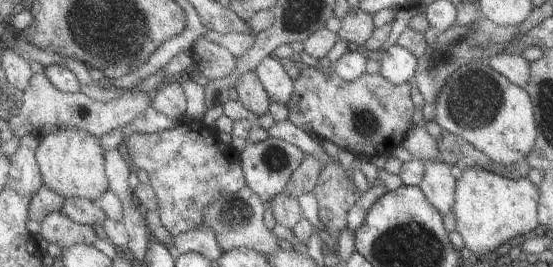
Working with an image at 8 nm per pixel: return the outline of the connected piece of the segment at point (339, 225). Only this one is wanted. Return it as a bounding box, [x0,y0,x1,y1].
[311,161,362,233]

